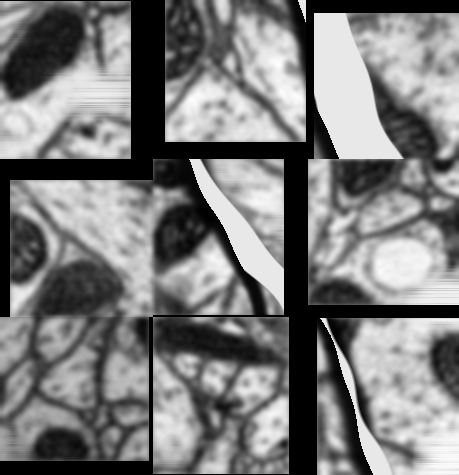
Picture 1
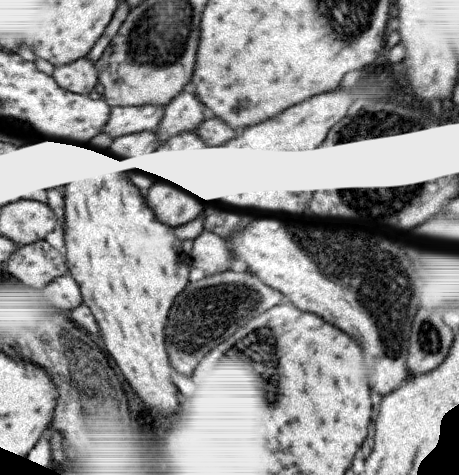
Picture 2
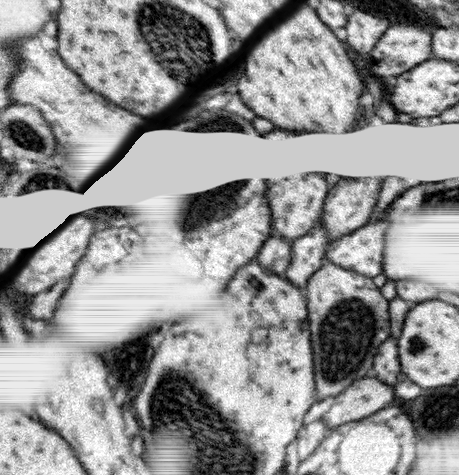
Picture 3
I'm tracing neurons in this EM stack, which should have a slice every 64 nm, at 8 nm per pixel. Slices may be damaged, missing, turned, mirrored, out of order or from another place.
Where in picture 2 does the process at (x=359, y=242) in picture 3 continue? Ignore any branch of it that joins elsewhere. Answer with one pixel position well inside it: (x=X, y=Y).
(x=120, y=119)

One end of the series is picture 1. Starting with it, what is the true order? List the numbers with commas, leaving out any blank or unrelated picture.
1, 3, 2

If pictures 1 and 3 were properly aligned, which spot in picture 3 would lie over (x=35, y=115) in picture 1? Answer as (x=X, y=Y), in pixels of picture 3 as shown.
(x=205, y=258)

